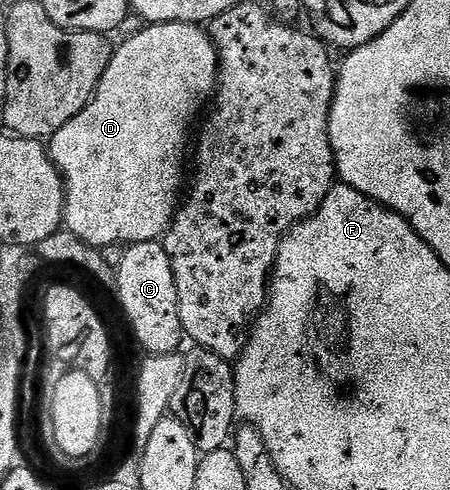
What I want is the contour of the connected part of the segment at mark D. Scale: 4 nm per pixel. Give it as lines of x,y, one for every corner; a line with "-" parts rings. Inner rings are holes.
173,22
172,24
147,24
143,26
140,32
135,32
120,48
116,47
111,54
111,61
101,78
101,82
95,91
95,97
92,98
61,130
57,130
54,136
49,140
49,151
51,161
54,162
63,178
65,185
65,195
63,198
63,219
65,228
75,234
77,238
84,240
87,244
100,250
107,250
110,244
123,244
130,246
158,241
170,229
171,222
175,218
177,209
181,204
181,193
183,188
183,159
188,159
189,148
187,152
187,135
191,132
191,123
195,119
200,119
199,111
203,108
203,103
212,99
213,93
219,83
219,52
215,49
215,43
211,41
208,29
197,24
182,24

